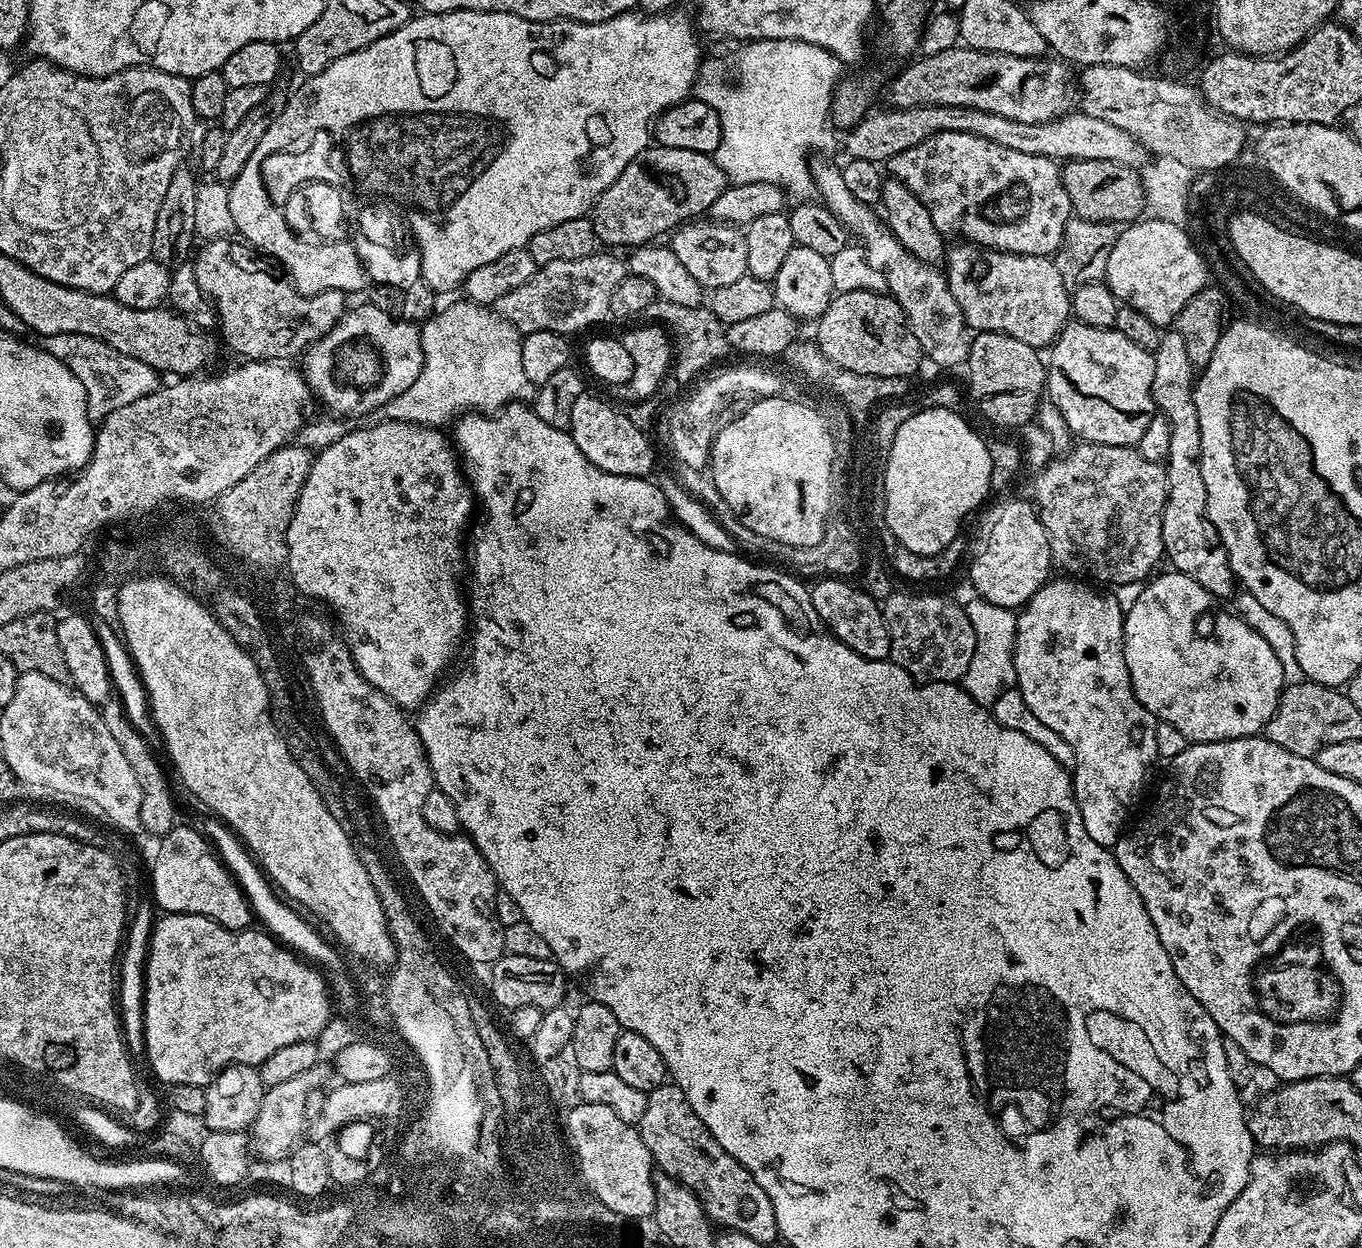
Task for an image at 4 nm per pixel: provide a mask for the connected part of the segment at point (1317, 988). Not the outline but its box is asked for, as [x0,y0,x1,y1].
[1254,942,1336,1024]

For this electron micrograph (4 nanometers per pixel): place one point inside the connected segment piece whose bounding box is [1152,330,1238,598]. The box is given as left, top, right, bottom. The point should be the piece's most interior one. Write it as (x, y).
(1192, 544)

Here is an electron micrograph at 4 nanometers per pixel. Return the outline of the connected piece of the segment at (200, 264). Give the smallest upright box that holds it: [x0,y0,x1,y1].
[194,238,346,362]

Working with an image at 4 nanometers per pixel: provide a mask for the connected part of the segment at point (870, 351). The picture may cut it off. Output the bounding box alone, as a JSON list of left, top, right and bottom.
[826,290,922,374]

